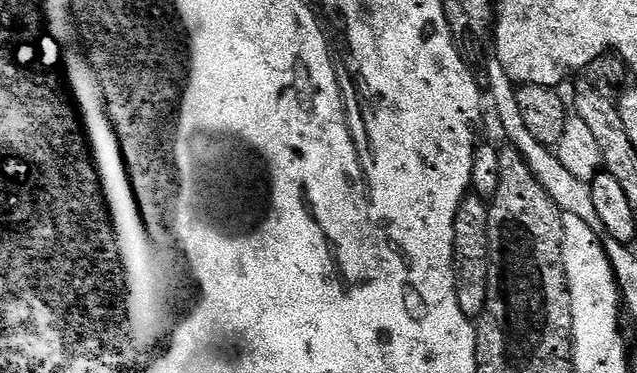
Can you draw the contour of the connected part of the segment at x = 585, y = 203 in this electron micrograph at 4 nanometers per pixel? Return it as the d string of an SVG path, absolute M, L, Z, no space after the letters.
M489 56L486 63L486 77L488 79L487 92L491 93L494 109L498 117L498 121L502 127L502 131L507 141L514 149L520 151L522 158L528 163L528 167L532 169L532 173L536 176L541 186L548 192L550 198L556 203L559 210L563 213L576 215L578 219L582 219L588 227L592 228L592 233L597 237L605 236L606 228L603 225L603 220L596 212L596 207L593 206L593 198L589 182L580 180L567 171L564 165L560 163L557 154L547 145L540 143L532 131L529 131L525 126L524 115L521 114L517 88L510 79L507 72L501 66L498 57Z

